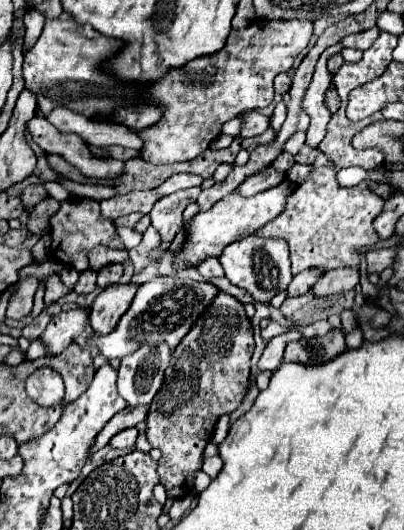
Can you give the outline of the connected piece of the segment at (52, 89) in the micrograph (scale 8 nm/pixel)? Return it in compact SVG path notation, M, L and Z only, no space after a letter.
M60 17L50 21L50 25L44 25L40 39L24 57L24 83L26 89L30 89L38 97L38 107L44 115L48 115L56 107L68 107L74 113L94 119L94 117L110 117L120 107L156 105L162 109L160 121L154 123L152 127L138 131L138 135L144 141L142 159L152 165L190 161L210 147L210 143L222 133L222 125L226 121L234 119L242 111L264 109L272 103L274 77L278 73L288 73L292 69L294 59L300 55L302 49L306 49L312 33L314 33L312 21L252 21L248 27L232 29L228 43L226 47L222 47L222 51L192 59L190 63L178 69L174 67L166 71L166 77L162 79L150 83L138 83L138 81L116 79L114 73L106 71L108 59L112 59L124 47L120 39L104 37L94 27L80 25L72 17Z

